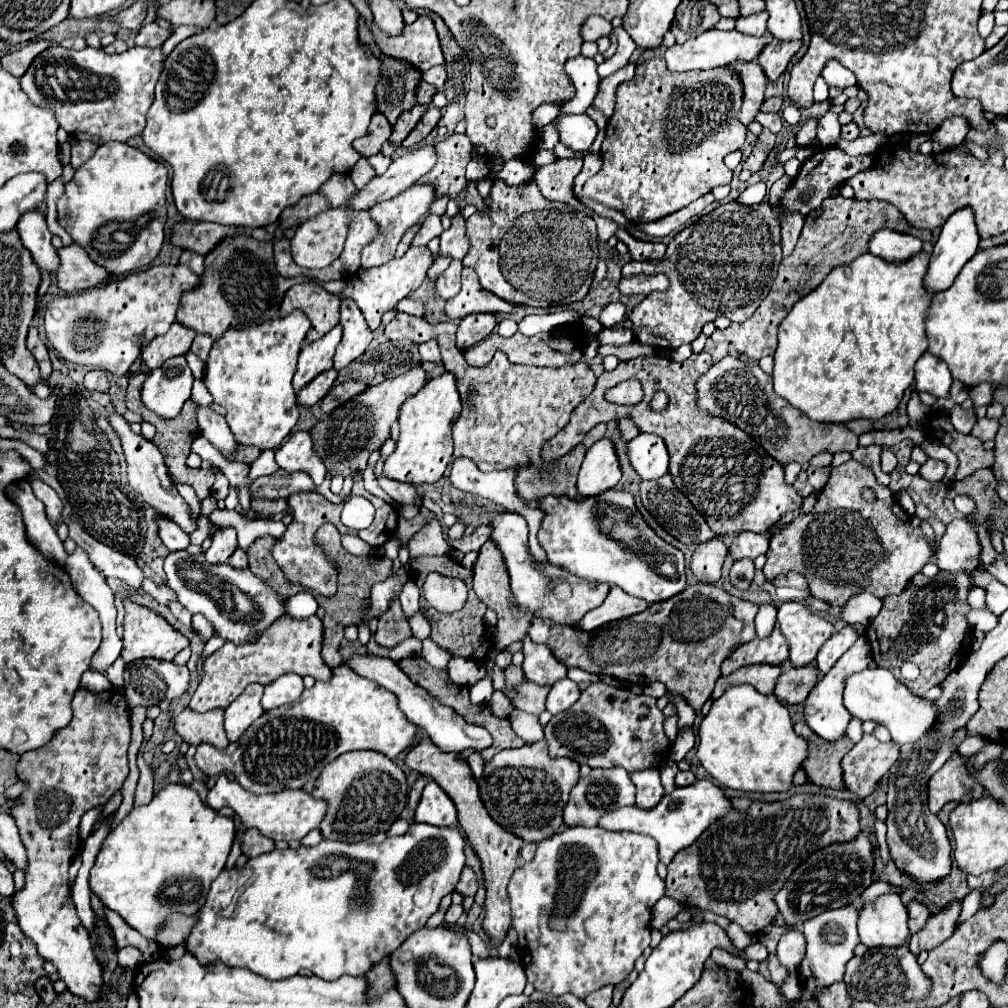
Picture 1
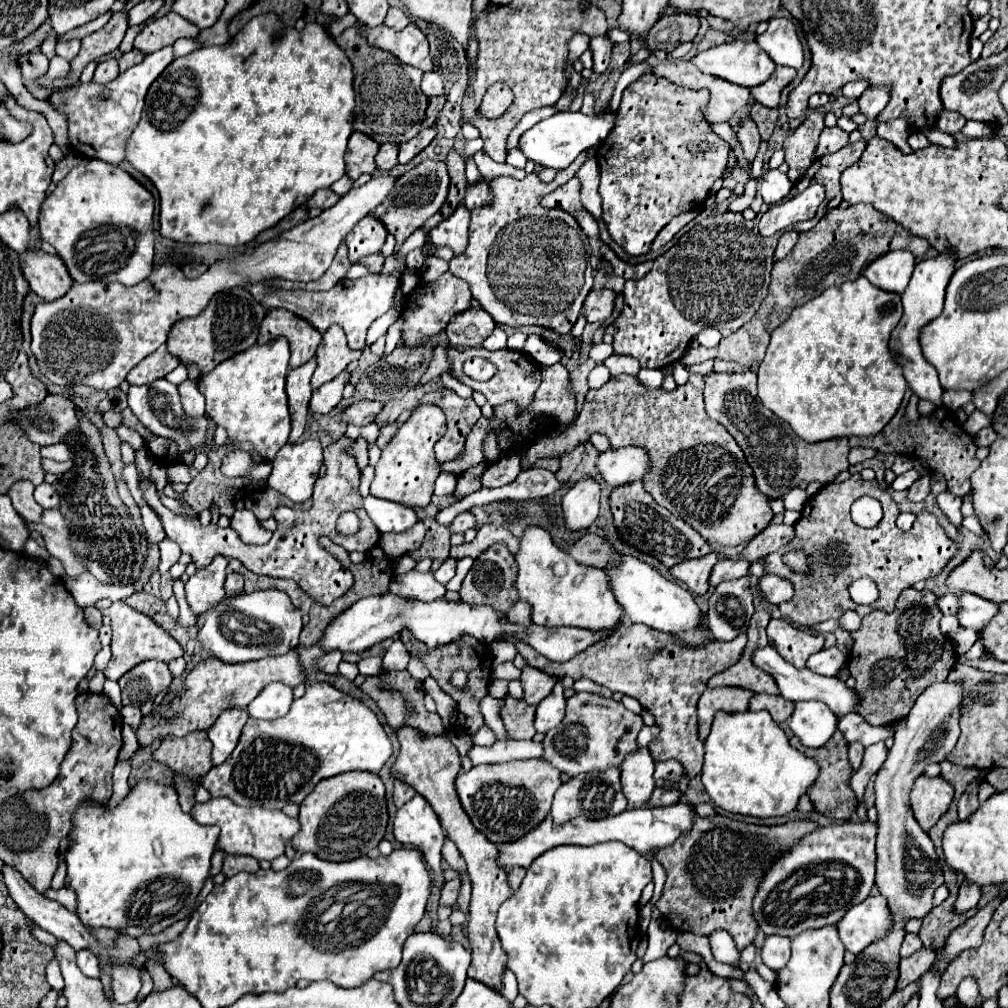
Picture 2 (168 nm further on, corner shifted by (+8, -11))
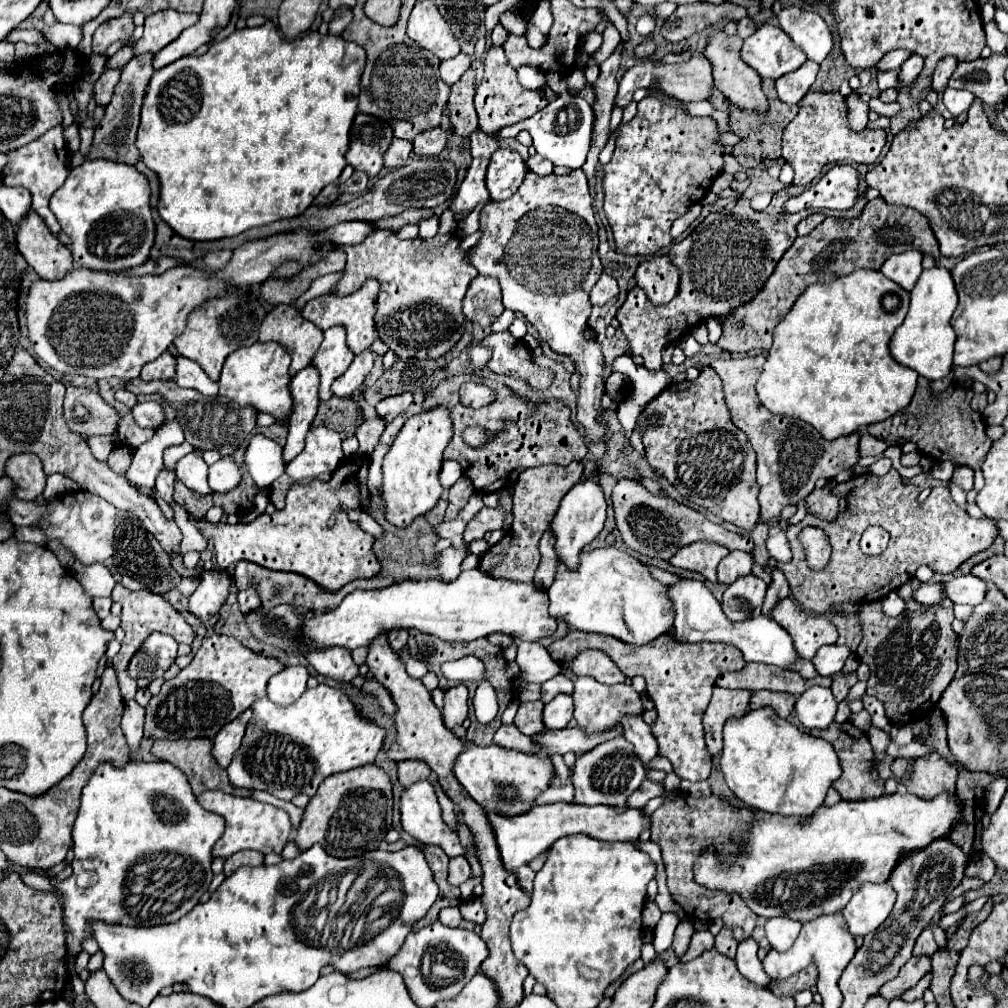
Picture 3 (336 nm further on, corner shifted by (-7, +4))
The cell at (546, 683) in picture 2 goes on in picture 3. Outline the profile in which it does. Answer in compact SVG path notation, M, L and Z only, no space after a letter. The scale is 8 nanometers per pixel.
M557 674L555 678L547 680L543 686L541 686L541 700L547 704L553 700L553 696L557 694L573 694L573 682L563 676L563 674Z

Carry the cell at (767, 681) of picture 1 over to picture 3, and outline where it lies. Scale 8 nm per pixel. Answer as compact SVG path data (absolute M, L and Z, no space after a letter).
M713 688L713 698L703 714L703 730L709 754L719 754L723 748L723 726L731 718L739 718L747 714L751 692L747 690L727 690Z

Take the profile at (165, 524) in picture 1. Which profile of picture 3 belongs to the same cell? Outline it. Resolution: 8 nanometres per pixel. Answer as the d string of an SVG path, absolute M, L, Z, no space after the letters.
M167 468L161 470L159 476L157 476L155 490L157 490L157 494L159 494L167 504L173 502L173 484L175 484L175 480L177 480L175 470L167 470Z

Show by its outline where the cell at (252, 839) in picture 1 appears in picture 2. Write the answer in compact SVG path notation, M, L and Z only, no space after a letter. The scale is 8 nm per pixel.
M226 855L224 867L222 867L222 871L226 873L226 877L232 877L232 875L236 875L240 871L254 873L258 869L260 869L258 859L252 859L252 857L246 857L246 855Z

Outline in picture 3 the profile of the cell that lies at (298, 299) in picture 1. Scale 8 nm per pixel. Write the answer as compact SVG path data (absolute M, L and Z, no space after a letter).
M293 304L273 308L259 328L259 342L277 342L291 352L293 376L311 364L321 340L323 332L309 320L303 320Z

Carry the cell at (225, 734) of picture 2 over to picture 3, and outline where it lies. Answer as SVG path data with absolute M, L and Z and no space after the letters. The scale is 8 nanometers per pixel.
M245 710L243 714L239 714L233 722L229 722L215 738L213 738L213 758L217 760L219 766L227 768L231 762L233 752L239 748L241 738L245 734L245 726L251 718L251 710Z

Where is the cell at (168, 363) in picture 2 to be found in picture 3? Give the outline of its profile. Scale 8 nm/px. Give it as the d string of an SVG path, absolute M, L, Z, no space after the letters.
M163 352L155 362L149 362L141 370L141 380L173 380L175 378L175 356L169 352Z

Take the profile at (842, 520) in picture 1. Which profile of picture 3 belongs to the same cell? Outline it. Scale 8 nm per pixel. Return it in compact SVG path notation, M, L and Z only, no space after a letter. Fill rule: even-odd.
M891 470L885 476L853 476L849 482L837 484L835 492L847 492L847 508L841 510L837 522L825 522L807 514L799 524L789 526L787 538L793 560L789 564L779 564L791 584L793 598L805 610L813 610L815 614L827 614L829 606L839 602L883 600L889 592L907 584L919 566L929 566L933 572L951 574L965 560L981 550L987 550L999 534L995 520L971 518L961 506L957 506L951 500L947 486L935 486L929 498L919 502L919 488L913 484L905 486L897 470ZM875 524L889 532L889 552L885 550L879 556L867 556L859 548L859 538L869 526ZM805 526L821 528L833 548L829 564L821 570L811 570L805 560L805 550L799 542L799 532Z

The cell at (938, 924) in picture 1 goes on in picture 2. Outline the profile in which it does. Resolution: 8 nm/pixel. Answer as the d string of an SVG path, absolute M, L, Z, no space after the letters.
M922 947L914 955L906 957L900 961L900 979L898 979L898 989L904 989L912 981L920 979L922 973L926 973L936 959L936 951L928 951L928 947Z

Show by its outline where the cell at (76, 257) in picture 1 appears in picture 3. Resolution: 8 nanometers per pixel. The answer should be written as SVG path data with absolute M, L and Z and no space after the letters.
M35 210L27 212L21 218L15 228L15 240L27 264L45 280L59 280L73 266L73 256L69 248L63 246L57 236L49 232Z

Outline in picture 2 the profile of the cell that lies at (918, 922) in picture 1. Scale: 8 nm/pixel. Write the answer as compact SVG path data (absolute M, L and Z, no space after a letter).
M906 933L904 935L904 943L902 943L902 949L900 949L900 957L908 957L912 955L914 951L918 951L922 947L922 941L916 933Z

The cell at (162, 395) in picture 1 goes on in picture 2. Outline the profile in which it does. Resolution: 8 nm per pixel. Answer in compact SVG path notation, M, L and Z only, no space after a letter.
M164 377L154 381L152 385L132 385L128 389L128 407L134 411L134 415L144 423L144 427L148 427L154 435L158 437L166 437L178 443L180 451L188 451L198 449L200 445L204 447L206 441L206 431L198 431L204 427L204 419L200 421L192 421L184 415L182 405L180 405L180 395L178 395L178 387L172 385L170 381L166 381Z

